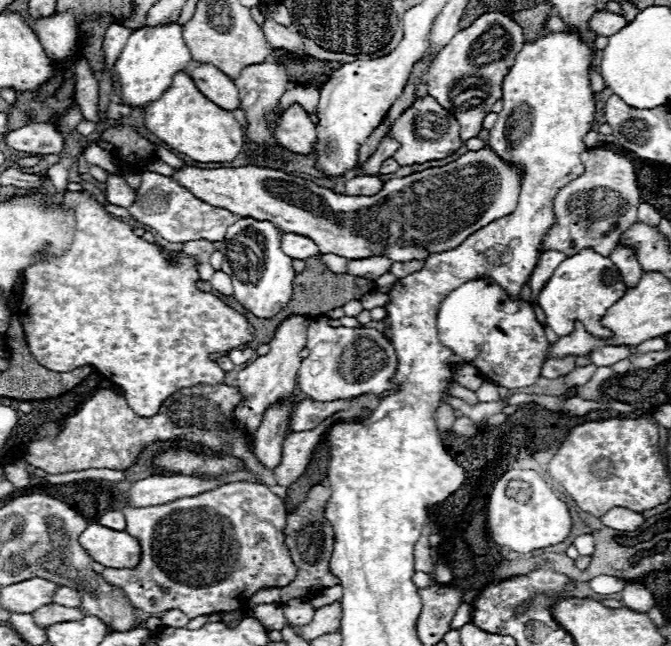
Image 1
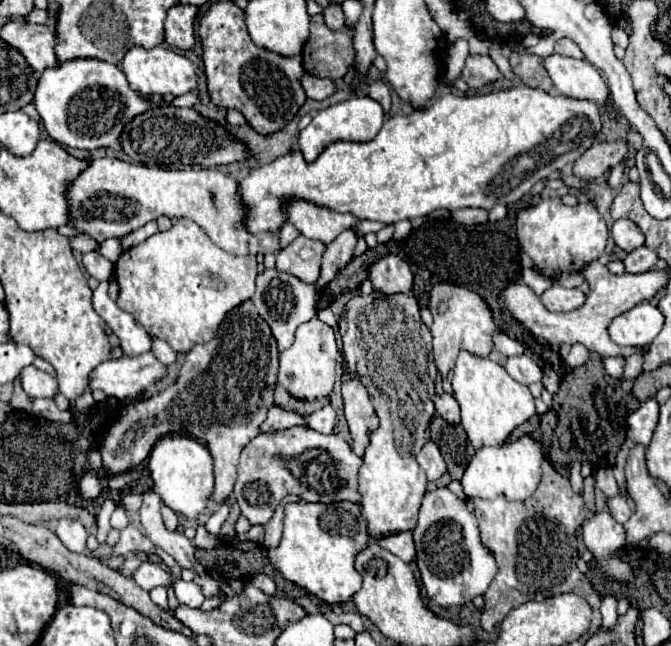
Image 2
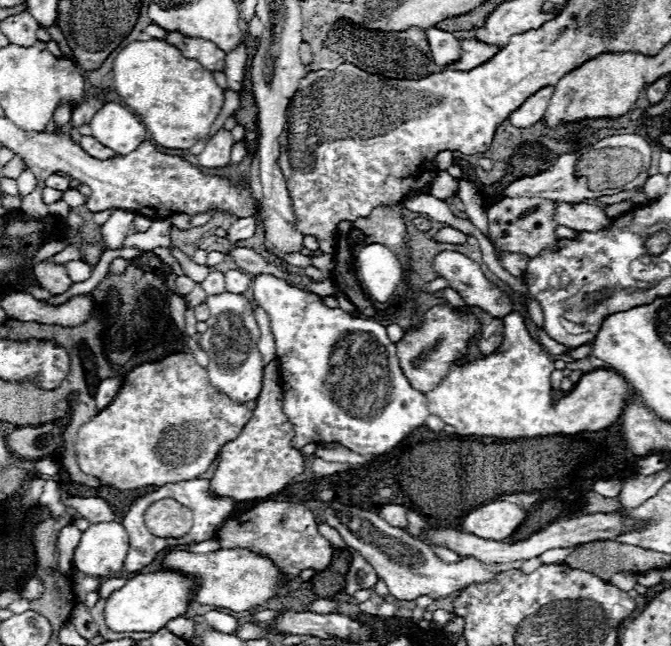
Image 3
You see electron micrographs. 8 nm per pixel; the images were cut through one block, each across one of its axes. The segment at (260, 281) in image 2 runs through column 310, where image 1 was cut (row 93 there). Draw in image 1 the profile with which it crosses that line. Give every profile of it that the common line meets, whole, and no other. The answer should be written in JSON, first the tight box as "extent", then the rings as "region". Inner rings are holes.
{"extent":[280,84,320,114],"region":[[[304,84],[304,86],[292,86],[292,88],[288,88],[288,90],[282,94],[280,104],[282,104],[282,110],[284,110],[284,108],[290,106],[292,102],[296,102],[296,104],[300,104],[308,114],[312,114],[312,112],[318,110],[318,96],[320,96],[320,92],[318,92],[318,88],[314,88],[314,86],[308,86],[308,84]]]}

